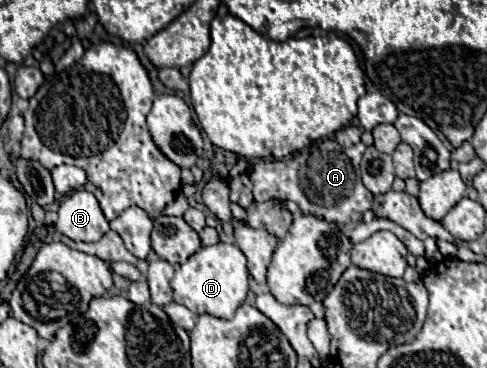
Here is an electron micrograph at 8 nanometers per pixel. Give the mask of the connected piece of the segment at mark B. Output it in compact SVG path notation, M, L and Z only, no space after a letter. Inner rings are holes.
M79 189L65 197L57 213L59 219L55 227L73 241L93 243L109 231L109 223L99 207L99 201L85 189Z

